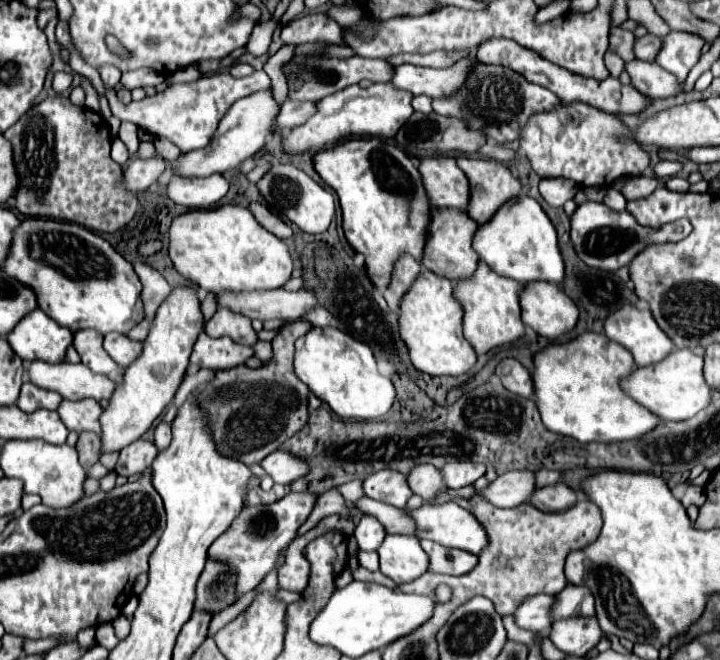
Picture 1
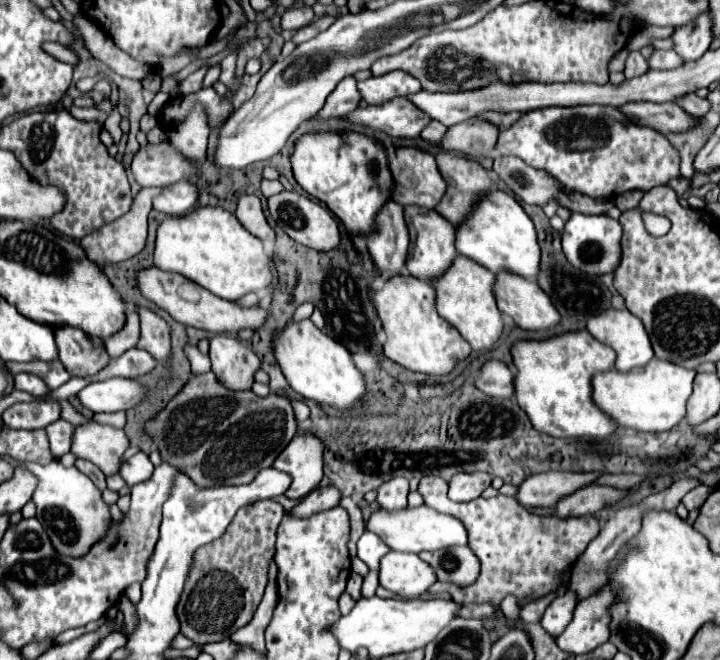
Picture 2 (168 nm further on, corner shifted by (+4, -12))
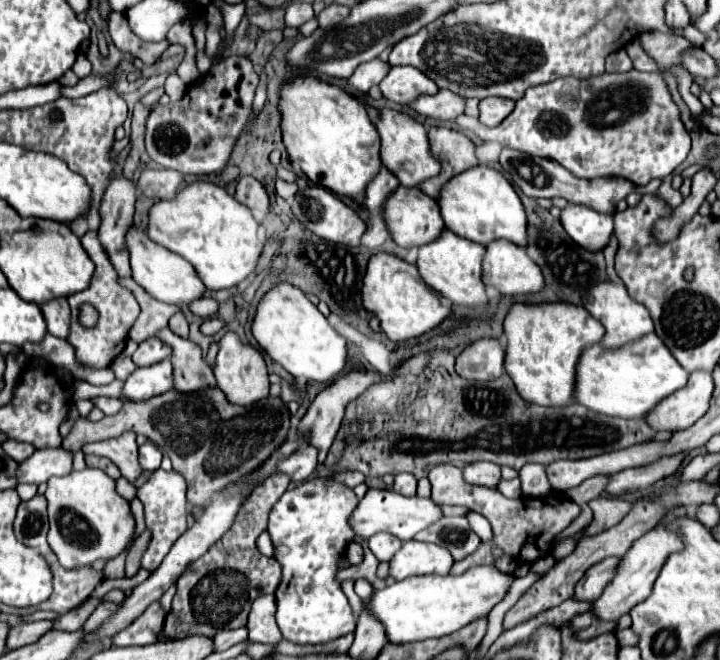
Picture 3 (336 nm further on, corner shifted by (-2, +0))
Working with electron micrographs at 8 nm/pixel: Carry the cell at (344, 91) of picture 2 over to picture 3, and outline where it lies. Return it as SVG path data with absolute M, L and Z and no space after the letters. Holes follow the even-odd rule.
M375 58L371 62L361 62L357 66L357 70L353 72L353 76L349 78L349 82L357 90L361 90L363 94L367 94L371 86L377 86L387 76L389 68L391 68L391 64L387 64L387 62L379 60L379 58Z

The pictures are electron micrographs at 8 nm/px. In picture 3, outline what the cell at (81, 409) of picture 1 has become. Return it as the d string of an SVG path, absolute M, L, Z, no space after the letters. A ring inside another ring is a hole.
M125 432L119 438L85 444L83 452L109 458L121 470L121 476L127 478L129 482L135 482L143 474L143 468L139 466L139 460L137 460L137 444L135 444L133 432Z

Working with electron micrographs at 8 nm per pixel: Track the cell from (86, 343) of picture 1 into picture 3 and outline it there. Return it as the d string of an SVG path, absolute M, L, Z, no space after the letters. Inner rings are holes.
M49 300L49 304L41 304L41 312L45 316L47 330L57 338L67 338L71 316L67 300Z

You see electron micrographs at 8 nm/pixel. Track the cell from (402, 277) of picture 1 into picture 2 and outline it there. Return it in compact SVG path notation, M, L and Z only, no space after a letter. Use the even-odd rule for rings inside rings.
M387 202L387 208L379 212L377 232L367 236L367 248L375 262L375 268L383 278L403 274L409 252L409 230L403 220L403 206Z

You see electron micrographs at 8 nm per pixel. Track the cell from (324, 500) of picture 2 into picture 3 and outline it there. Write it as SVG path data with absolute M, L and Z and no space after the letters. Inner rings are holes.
M343 472L343 474L335 474L333 476L337 482L343 482L347 484L349 488L355 488L357 484L361 484L365 480L365 476L361 472Z

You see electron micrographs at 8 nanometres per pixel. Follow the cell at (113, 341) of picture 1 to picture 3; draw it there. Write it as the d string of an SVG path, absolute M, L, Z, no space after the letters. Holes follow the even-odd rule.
M149 338L145 342L139 344L139 348L133 354L133 362L137 366L151 366L157 364L161 360L165 360L167 356L171 356L171 350L165 342L157 340L157 338Z

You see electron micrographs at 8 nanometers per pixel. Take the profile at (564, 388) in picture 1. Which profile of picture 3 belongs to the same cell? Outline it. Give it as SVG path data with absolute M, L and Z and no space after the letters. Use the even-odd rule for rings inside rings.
M515 302L503 322L507 336L505 372L511 376L519 394L541 406L567 406L573 402L575 366L583 348L601 342L605 328L583 306L543 302L521 304Z

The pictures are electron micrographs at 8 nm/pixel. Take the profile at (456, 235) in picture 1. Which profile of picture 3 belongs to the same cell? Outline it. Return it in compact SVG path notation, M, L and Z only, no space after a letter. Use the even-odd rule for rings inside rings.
M397 186L397 192L393 192L393 196L389 196L389 200L385 200L385 220L383 222L385 222L385 228L391 236L391 240L403 248L413 248L413 246L417 248L417 246L429 244L445 228L437 202L433 198L425 196L419 188L405 188L405 186Z

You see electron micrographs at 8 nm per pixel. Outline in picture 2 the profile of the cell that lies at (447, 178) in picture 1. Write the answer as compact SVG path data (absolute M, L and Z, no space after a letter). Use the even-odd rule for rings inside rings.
M399 148L395 158L391 160L391 172L395 178L395 202L401 206L421 206L433 210L445 196L447 184L437 168L437 160L433 154L415 150L415 148Z

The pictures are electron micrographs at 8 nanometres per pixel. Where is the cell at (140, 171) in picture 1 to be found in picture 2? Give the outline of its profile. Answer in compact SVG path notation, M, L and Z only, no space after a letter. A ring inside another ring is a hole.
M169 140L141 148L131 164L133 178L141 188L169 186L193 176L193 166L171 146Z

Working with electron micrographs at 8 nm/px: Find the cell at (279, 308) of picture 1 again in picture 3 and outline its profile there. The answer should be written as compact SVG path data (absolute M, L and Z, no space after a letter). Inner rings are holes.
M131 226L127 232L127 252L131 258L131 270L133 270L133 280L143 286L155 300L167 302L167 304L183 304L183 302L193 302L203 296L205 284L199 280L197 272L189 262L185 262L181 256L175 252L169 252L167 248L155 244L149 240L143 228Z

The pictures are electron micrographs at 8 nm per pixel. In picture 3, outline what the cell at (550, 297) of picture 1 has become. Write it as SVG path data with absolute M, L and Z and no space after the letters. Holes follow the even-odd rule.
M493 240L493 244L487 244L485 250L485 260L481 262L481 278L485 284L495 286L501 294L529 294L529 292L539 292L543 288L543 274L533 260L529 260L525 248L511 244L509 240Z

